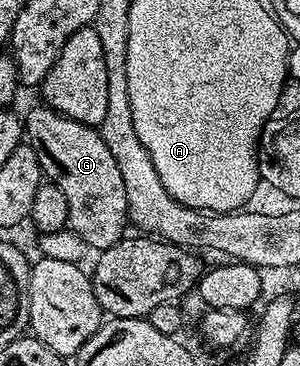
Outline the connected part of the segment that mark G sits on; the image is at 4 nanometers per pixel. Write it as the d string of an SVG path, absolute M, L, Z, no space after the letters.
M40 107L24 113L23 132L28 143L39 146L44 159L53 163L50 168L48 165L47 172L53 175L50 176L52 183L63 190L63 198L67 198L67 227L79 234L90 249L114 246L126 235L125 224L127 228L130 223L127 189L123 186L123 174L119 174L115 154L107 150L107 142L103 142L97 128L75 122L54 108Z

